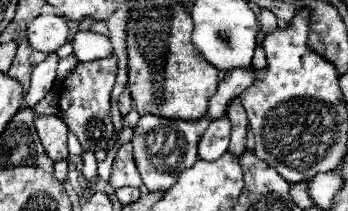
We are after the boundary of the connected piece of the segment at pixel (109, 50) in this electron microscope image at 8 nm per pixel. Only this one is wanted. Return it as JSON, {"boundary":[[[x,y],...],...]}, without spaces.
{"boundary":[[[79,31],[73,37],[73,49],[75,57],[79,61],[93,61],[93,59],[105,59],[113,55],[113,45],[109,37],[93,33],[93,31]]]}

